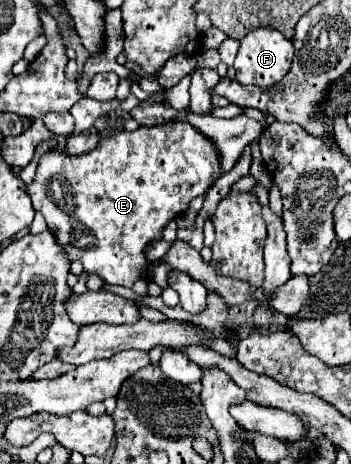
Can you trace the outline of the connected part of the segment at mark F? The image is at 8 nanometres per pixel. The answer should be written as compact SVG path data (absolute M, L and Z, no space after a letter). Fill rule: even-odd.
M261 27L253 29L247 37L241 39L241 47L235 59L235 71L237 71L237 81L241 85L257 85L257 87L269 87L279 83L291 69L293 61L293 43L283 35L277 33L277 29L271 27Z

